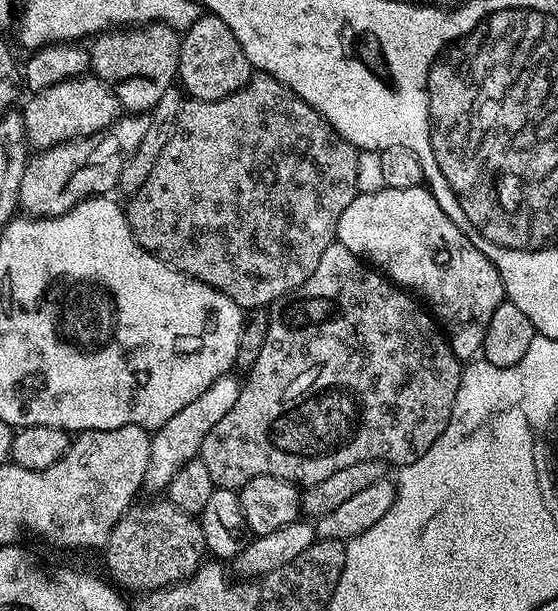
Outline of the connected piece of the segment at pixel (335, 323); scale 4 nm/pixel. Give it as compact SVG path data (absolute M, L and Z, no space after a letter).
M337 240L331 242L329 248L325 248L317 268L313 268L313 276L309 276L305 284L301 284L296 290L290 290L270 307L269 332L265 332L265 345L261 347L257 360L242 379L237 404L233 404L229 413L222 420L217 420L213 428L209 428L209 436L205 436L201 444L197 457L205 464L205 468L209 468L209 476L213 476L216 487L235 490L253 480L253 476L277 476L300 488L306 488L317 484L317 480L333 476L337 468L346 468L347 465L357 464L361 460L377 460L384 464L392 462L396 468L402 468L425 456L429 448L443 437L449 424L464 363L452 352L447 336L437 325L436 319L418 304L420 305L406 289L400 288L378 269L372 268L353 252L349 252L349 248L345 248Z

